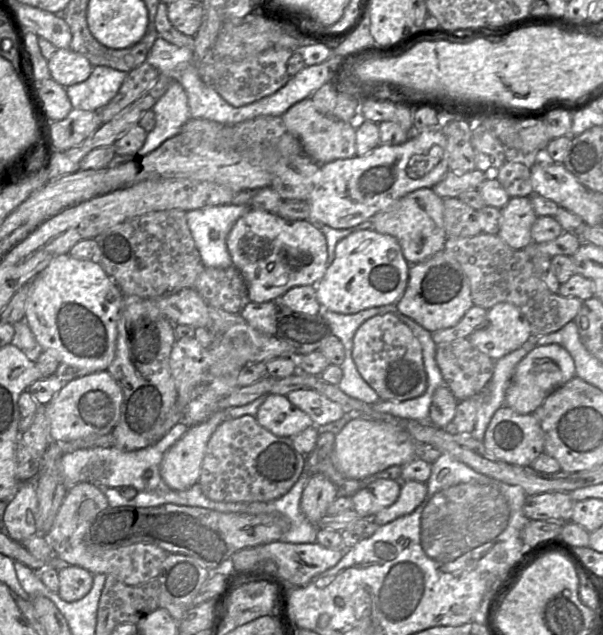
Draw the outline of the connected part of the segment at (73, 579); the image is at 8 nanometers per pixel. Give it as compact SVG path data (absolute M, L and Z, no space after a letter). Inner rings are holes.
M68 565L58 570L59 596L66 602L75 602L88 594L93 585L94 575L88 570Z

